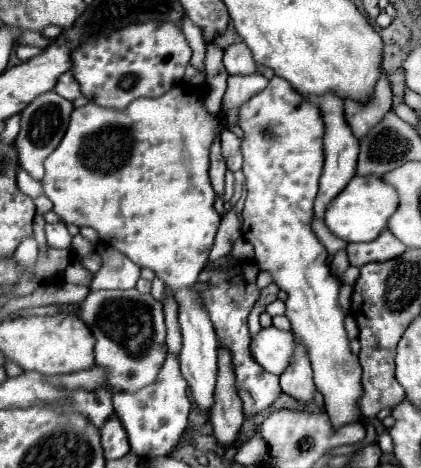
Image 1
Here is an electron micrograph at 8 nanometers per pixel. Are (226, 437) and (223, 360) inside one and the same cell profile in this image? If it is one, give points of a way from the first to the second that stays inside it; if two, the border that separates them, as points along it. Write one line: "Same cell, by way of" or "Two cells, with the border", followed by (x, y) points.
Same cell, by way of (219, 428)

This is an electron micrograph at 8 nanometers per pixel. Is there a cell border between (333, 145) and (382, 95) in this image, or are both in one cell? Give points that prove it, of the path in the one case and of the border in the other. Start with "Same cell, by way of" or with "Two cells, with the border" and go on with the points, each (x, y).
Two cells, with the border (344, 101), (344, 116), (346, 122), (348, 123), (349, 129), (352, 129), (352, 134), (359, 141)

